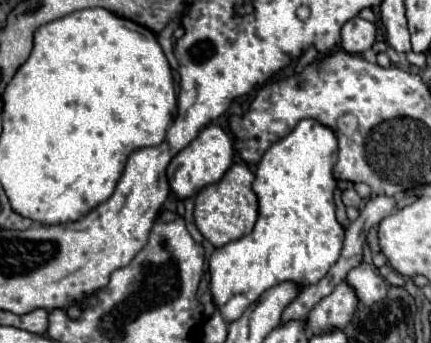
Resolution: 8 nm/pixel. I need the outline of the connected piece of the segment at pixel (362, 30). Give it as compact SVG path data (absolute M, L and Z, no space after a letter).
M360 16L350 18L340 32L340 44L350 54L362 54L372 48L376 40L376 28L372 22L362 20Z

